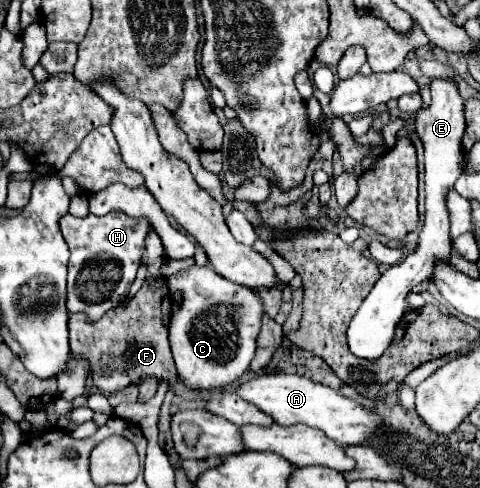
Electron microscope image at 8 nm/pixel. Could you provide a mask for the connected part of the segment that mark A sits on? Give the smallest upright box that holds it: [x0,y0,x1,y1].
[236,373,380,447]

